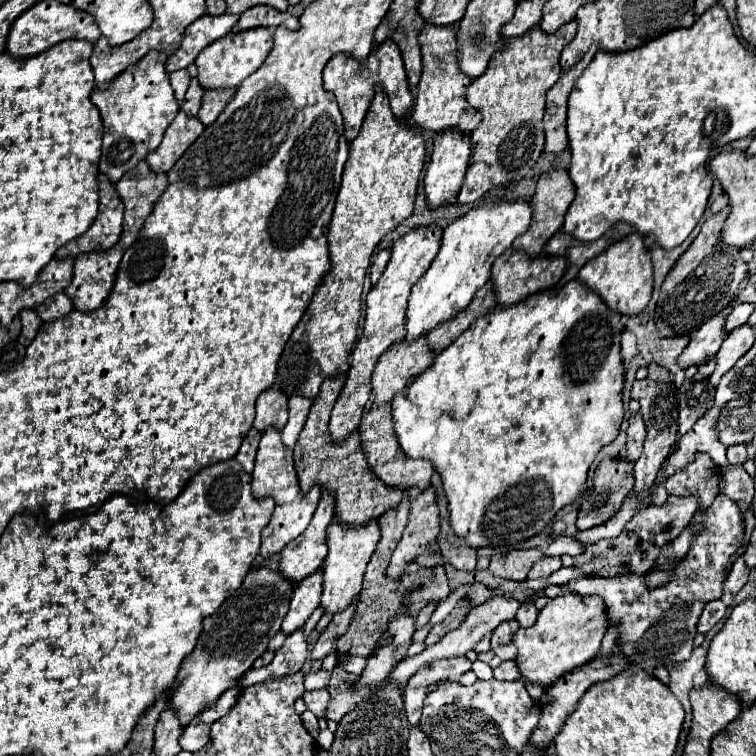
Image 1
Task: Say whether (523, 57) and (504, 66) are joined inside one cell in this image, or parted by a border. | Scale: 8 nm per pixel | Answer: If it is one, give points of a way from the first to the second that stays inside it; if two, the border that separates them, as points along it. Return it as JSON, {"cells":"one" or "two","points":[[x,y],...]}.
{"cells":"one","points":[[509,53]]}

